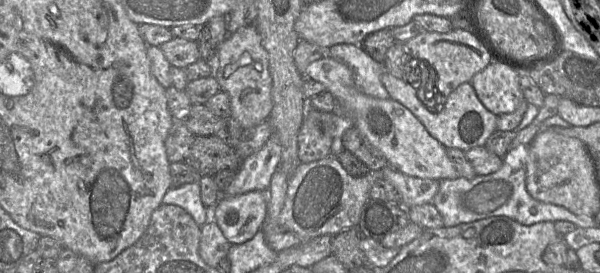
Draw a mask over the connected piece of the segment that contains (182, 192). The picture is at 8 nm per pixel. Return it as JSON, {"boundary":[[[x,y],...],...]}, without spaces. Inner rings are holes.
{"boundary":[[[199,181],[186,183],[177,188],[170,187],[162,199],[162,204],[180,206],[199,226],[211,219],[211,209],[204,206],[200,197]]]}

